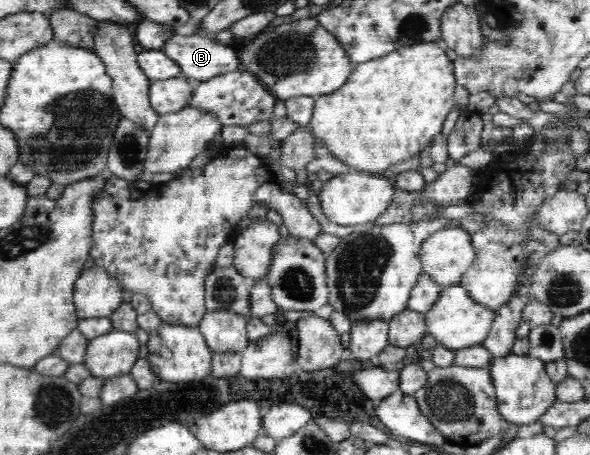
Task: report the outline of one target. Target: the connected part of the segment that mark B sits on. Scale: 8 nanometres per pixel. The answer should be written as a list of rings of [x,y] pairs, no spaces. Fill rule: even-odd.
[[[177,33],[163,47],[163,50],[179,66],[180,76],[192,82],[209,81],[213,77],[227,75],[227,73],[233,73],[242,68],[239,55],[231,44],[223,44],[214,37],[201,36],[199,33],[191,36],[182,36],[181,33]]]

